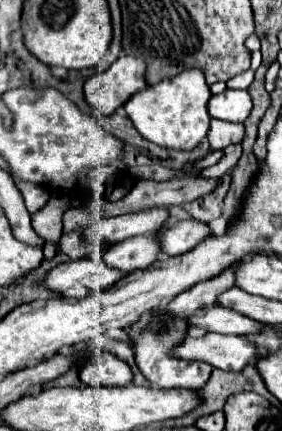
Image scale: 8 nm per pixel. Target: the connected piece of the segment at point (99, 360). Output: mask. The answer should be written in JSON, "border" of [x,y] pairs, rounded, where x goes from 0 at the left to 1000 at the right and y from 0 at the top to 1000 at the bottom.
{"border":[[[337,807],[323,840],[301,840],[280,863],[287,886],[309,896],[457,896],[472,886],[472,863],[450,840],[422,835],[415,826]]]}

